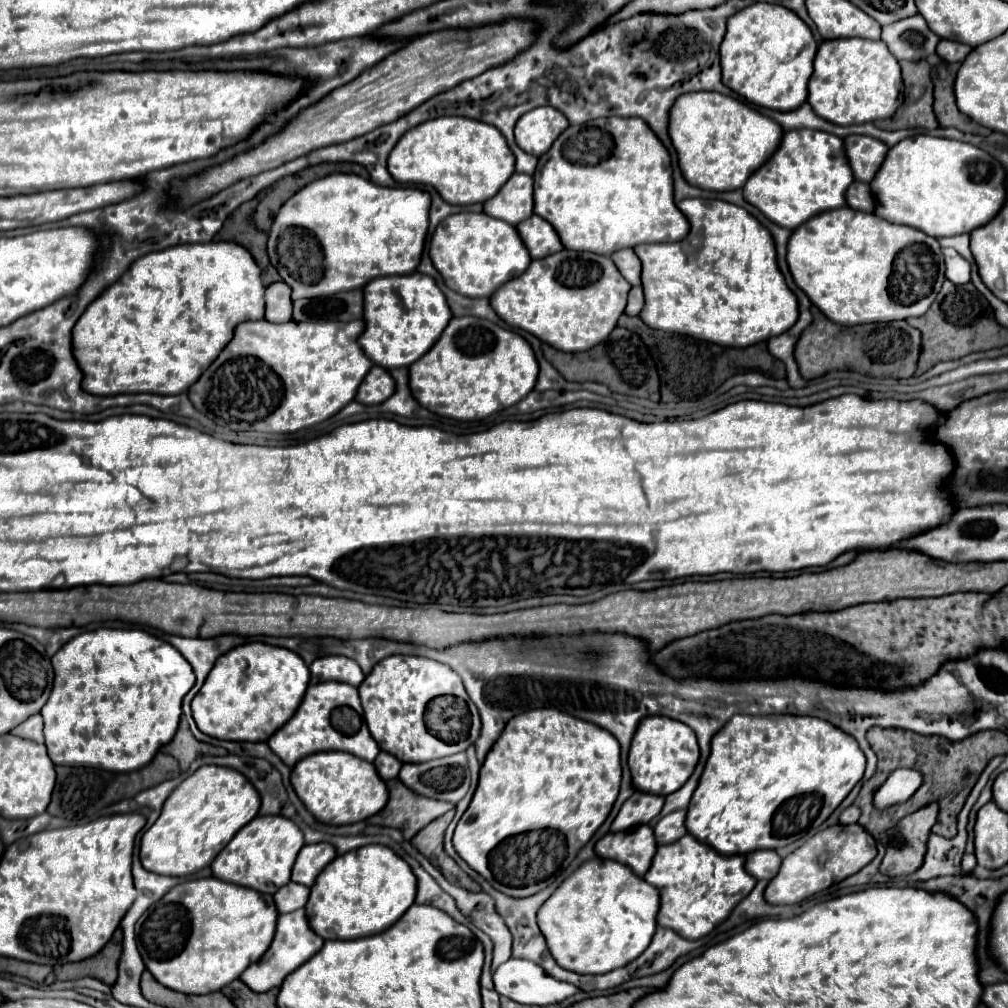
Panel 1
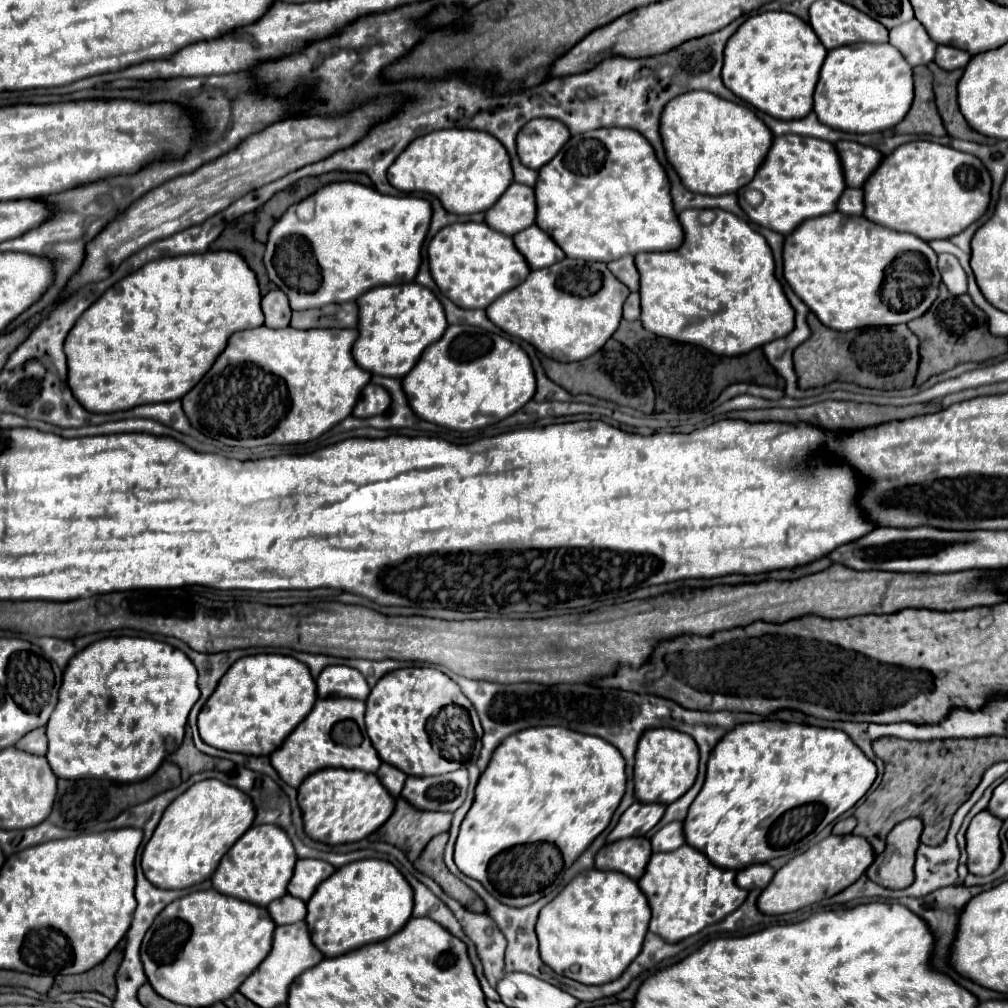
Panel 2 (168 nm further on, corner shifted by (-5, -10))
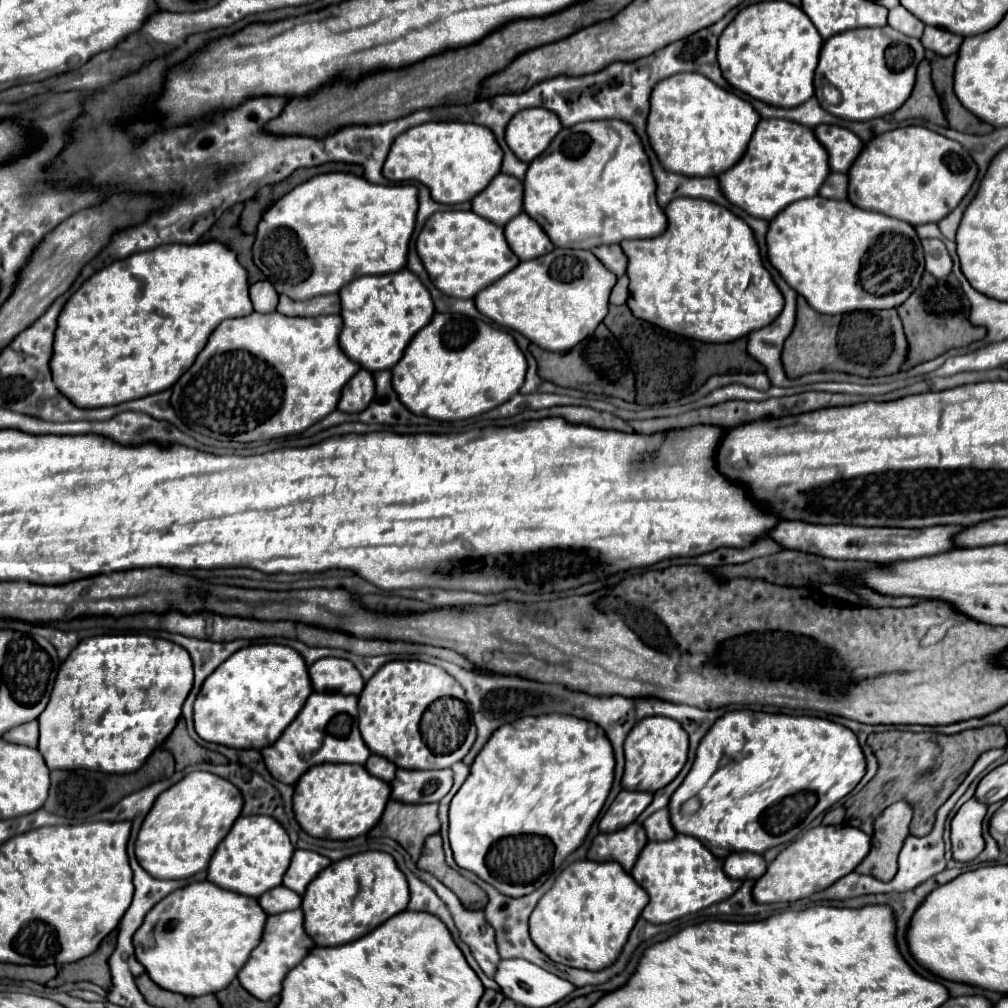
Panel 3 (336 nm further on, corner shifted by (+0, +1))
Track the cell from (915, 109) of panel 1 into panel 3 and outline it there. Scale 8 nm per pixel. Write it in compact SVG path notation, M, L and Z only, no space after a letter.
M923 59L917 67L917 81L913 87L911 97L893 113L895 121L905 119L925 119L929 123L947 127L947 119L941 111L939 97L931 83L931 65L927 59Z

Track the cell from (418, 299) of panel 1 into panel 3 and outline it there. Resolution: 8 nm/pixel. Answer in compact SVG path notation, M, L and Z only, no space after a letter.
M407 269L389 275L357 277L339 291L339 297L343 317L339 345L351 361L357 361L367 371L381 371L397 365L411 337L423 329L435 313L431 293L427 293L419 277L407 273Z

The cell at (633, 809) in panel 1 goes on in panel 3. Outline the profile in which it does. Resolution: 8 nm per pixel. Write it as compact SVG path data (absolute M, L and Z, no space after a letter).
M621 791L615 797L615 801L611 803L611 807L607 809L607 813L603 815L603 819L599 821L599 831L601 833L611 833L611 831L619 831L621 827L627 827L629 823L633 823L647 809L647 805L651 801L653 801L651 793Z

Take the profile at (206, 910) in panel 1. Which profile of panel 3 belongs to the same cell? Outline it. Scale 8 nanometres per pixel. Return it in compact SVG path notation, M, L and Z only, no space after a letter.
M195 881L177 889L175 893L169 893L163 901L159 901L159 905L151 909L151 913L147 913L143 925L133 937L133 945L139 963L159 987L187 997L199 997L217 993L235 979L239 969L249 959L249 953L259 945L265 921L267 915L263 913L257 899L221 889L209 881Z

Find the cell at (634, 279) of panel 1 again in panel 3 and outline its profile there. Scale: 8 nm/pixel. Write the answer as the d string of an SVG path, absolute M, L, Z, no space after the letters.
M601 245L601 247L595 247L591 251L617 277L623 277L627 273L627 257L625 257L625 253L623 253L623 249L619 245Z

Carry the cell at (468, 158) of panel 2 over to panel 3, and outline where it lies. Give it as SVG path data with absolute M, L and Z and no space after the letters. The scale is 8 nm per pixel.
M431 121L401 133L393 141L387 157L383 175L389 181L419 181L431 189L437 203L455 205L471 201L493 181L493 177L501 171L503 151L499 149L495 135L483 125Z

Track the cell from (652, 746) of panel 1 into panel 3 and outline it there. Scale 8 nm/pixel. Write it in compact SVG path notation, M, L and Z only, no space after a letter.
M647 717L631 729L625 741L625 775L623 775L623 789L629 791L649 791L655 793L669 785L683 765L687 763L689 751L689 737L685 729L667 717Z

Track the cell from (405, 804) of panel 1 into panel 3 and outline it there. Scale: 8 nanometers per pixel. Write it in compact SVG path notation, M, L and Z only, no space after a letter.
M391 799L379 821L381 831L395 839L411 855L411 859L417 861L425 837L439 831L437 807L437 803L407 805Z

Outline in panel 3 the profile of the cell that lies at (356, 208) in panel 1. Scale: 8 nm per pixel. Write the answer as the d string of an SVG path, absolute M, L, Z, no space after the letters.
M351 173L317 175L273 203L257 229L253 245L255 265L273 283L277 293L295 301L339 293L349 281L363 275L395 273L407 263L407 249L415 229L419 191L415 185L375 185Z

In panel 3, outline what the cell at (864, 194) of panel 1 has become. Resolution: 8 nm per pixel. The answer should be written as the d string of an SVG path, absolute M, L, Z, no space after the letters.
M831 173L819 195L825 199L847 199L847 185L849 177L845 173Z

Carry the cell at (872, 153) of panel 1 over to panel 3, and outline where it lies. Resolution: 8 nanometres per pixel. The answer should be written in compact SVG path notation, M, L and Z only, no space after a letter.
M817 125L815 135L829 153L831 171L847 173L863 151L863 141L853 131L839 125Z

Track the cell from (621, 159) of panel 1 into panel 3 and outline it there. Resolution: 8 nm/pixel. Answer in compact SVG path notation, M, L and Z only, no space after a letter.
M621 119L583 121L561 129L551 145L531 161L525 175L523 211L535 219L557 247L593 249L599 245L621 243L625 239L657 237L667 229L667 217L655 197L657 183L651 173L647 153L633 125Z

